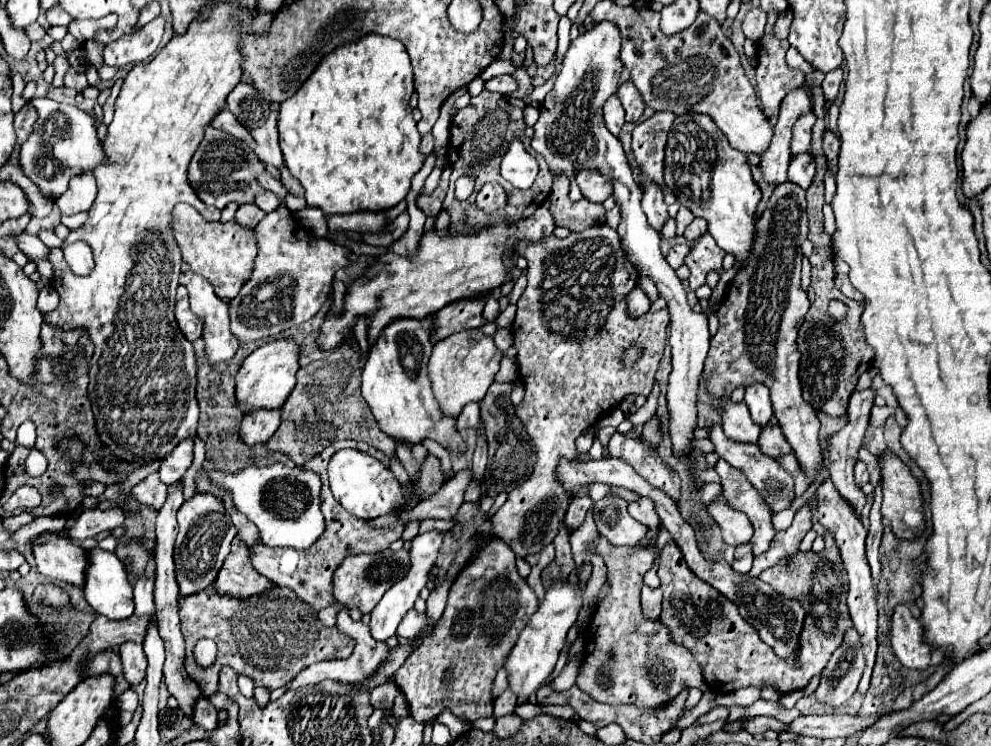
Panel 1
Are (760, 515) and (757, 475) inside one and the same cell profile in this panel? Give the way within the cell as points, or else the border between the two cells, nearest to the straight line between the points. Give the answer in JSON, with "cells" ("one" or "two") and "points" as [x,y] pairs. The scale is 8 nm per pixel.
{"cells":"two","points":[[720,459],[726,460],[734,468],[745,472],[748,482],[758,491],[760,496],[764,497],[766,504],[773,513]]}

